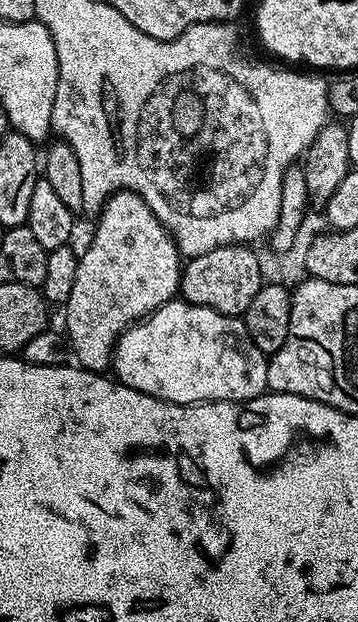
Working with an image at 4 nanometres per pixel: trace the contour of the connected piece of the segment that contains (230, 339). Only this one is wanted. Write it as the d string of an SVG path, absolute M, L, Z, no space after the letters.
M173 299L167 301L162 308L155 309L152 313L149 313L144 320L137 321L135 325L131 325L118 338L116 341L116 349L112 352L110 369L114 374L115 380L121 385L142 391L146 395L156 397L159 401L172 401L176 405L194 405L201 401L249 401L260 396L261 393L268 389L268 363L269 358L265 353L258 351L258 347L254 347L254 339L250 339L250 335L246 331L246 327L240 317L222 315L210 307L192 305L189 301L183 299Z

